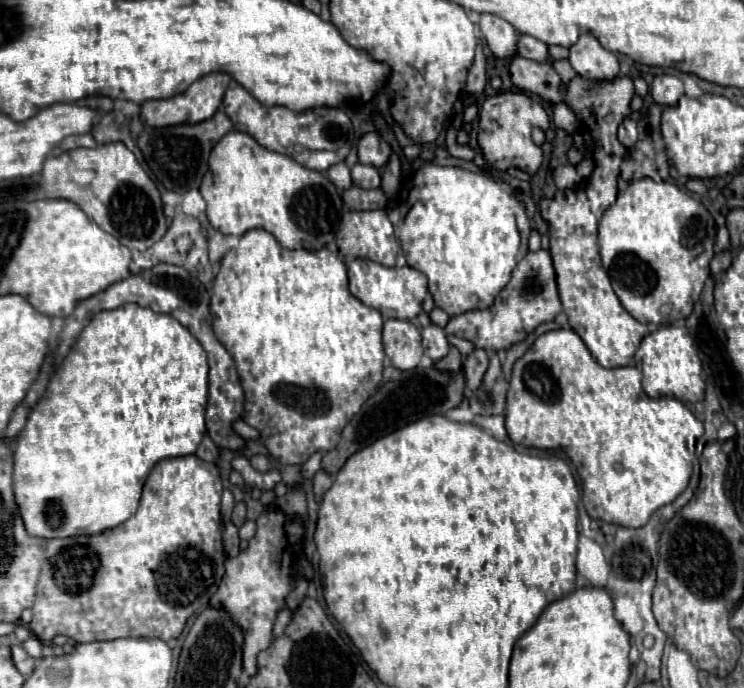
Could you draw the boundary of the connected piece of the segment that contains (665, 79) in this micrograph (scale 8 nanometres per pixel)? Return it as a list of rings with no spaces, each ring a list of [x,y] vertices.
[[[662,74],[656,76],[652,86],[650,86],[650,94],[654,98],[654,102],[662,104],[662,106],[676,106],[680,96],[684,94],[684,86],[682,80],[672,76],[672,74]]]

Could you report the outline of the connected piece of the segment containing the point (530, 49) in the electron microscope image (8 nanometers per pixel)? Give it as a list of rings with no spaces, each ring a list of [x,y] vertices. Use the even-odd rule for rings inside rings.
[[[520,36],[520,48],[518,54],[534,60],[534,62],[548,62],[550,54],[548,54],[548,44],[532,38],[532,36]]]

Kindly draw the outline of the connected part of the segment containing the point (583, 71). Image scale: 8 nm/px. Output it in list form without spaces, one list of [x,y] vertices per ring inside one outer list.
[[[580,34],[580,40],[570,48],[572,68],[588,80],[614,80],[620,64],[614,52],[608,52],[592,34]]]

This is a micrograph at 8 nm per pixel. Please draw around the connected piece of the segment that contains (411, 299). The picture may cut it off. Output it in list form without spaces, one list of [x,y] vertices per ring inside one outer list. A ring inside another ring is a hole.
[[[352,260],[348,262],[348,278],[350,278],[350,294],[356,296],[370,308],[376,308],[384,318],[412,320],[422,312],[422,302],[428,294],[428,278],[418,270],[404,268],[384,268],[374,262]]]

